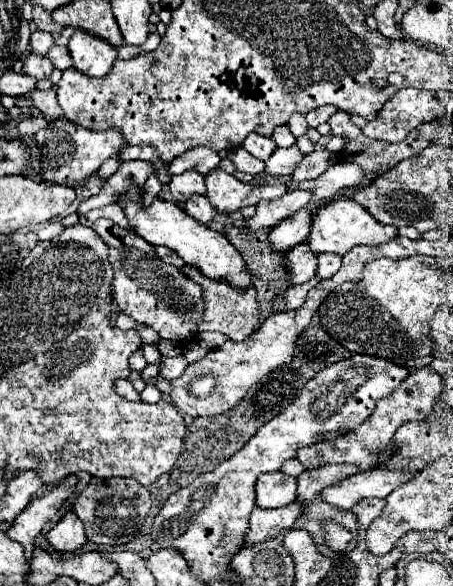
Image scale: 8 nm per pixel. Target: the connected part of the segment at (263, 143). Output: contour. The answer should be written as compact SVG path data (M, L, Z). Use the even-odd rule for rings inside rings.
M257 133L247 135L247 139L243 141L243 149L247 149L253 157L263 159L263 161L267 161L271 157L275 147L277 145L271 141L271 137L263 137L263 135L257 135Z

